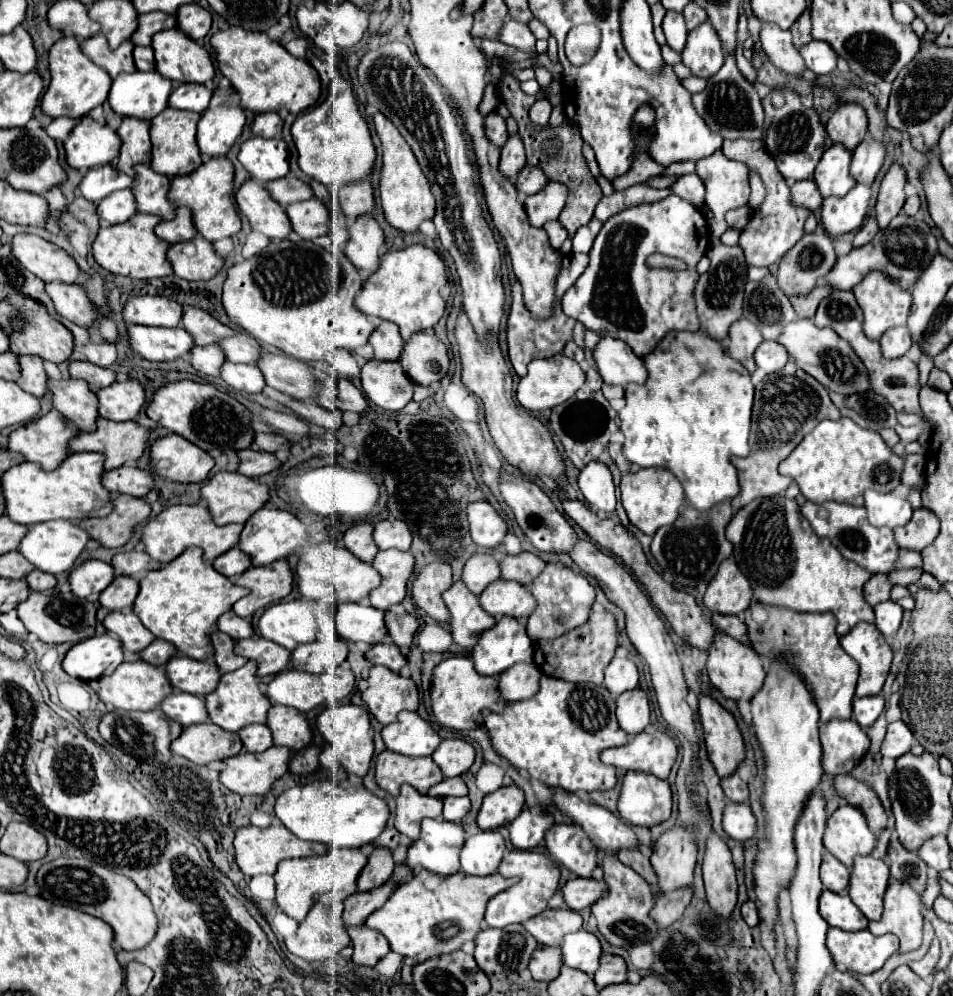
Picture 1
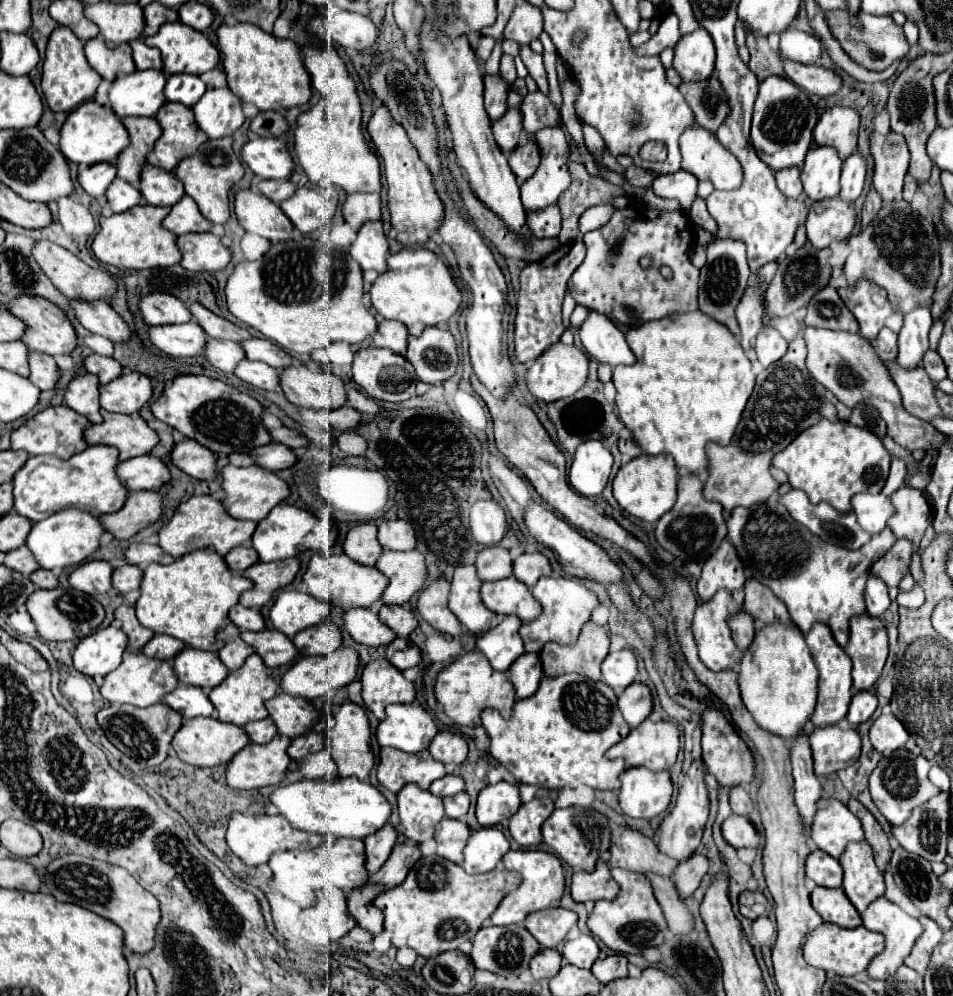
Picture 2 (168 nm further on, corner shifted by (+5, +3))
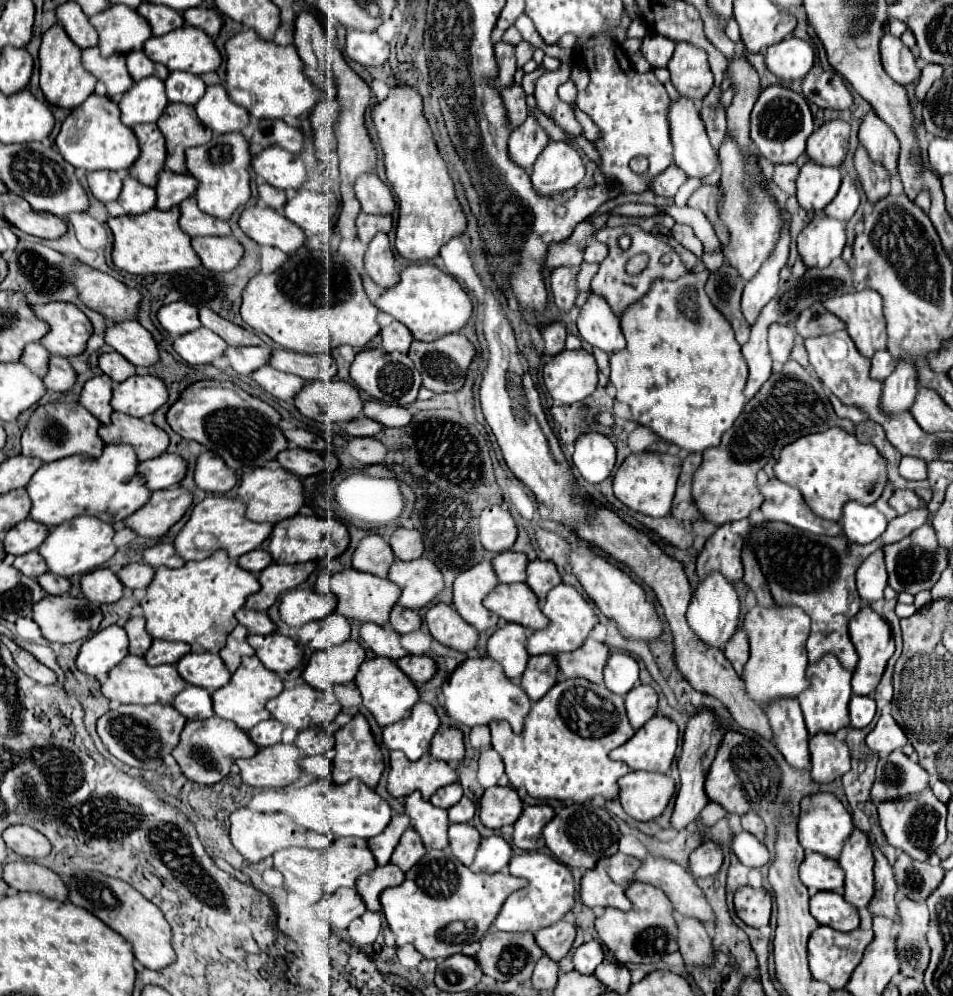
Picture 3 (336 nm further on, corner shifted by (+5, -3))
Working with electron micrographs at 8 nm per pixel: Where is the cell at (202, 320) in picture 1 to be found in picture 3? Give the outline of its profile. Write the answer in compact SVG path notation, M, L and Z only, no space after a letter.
M209 308L199 310L199 320L205 328L219 334L229 346L261 346L263 344L261 338L255 332L249 332L249 330L237 326L237 324L231 324L229 320L217 316Z

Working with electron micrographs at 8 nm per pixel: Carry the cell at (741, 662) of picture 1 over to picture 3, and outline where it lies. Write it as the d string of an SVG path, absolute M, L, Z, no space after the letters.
M717 572L709 574L699 582L699 588L695 590L687 610L687 622L695 632L695 636L699 638L699 642L703 642L707 648L719 648L719 650L725 648L725 644L731 640L731 636L739 626L739 616L741 616L739 598L731 582L727 582Z

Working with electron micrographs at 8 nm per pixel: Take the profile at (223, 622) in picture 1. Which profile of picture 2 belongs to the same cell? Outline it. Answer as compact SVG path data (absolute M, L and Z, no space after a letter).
M237 604L237 606L231 608L229 618L231 618L231 622L237 624L241 630L257 632L257 630L263 630L263 628L265 628L265 618L261 616L261 612L255 610L255 608L245 608L245 606L241 606L241 604Z

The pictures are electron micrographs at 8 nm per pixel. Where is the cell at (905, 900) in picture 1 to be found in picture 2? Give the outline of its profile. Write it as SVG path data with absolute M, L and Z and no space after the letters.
M883 896L877 898L875 902L871 902L867 906L867 910L861 914L861 918L863 918L863 926L867 926L871 932L879 932L885 938L885 948L871 960L871 964L867 966L865 974L871 980L885 980L885 978L893 976L899 970L899 966L903 966L903 960L909 956L915 940L921 936L923 926L919 924L917 918L905 914L899 906L895 906L893 902L889 902Z

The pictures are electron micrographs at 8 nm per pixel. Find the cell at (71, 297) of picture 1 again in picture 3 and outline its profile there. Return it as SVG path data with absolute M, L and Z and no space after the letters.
M113 322L105 328L105 344L109 344L123 358L131 360L133 366L151 366L159 360L157 344L153 336L137 322Z

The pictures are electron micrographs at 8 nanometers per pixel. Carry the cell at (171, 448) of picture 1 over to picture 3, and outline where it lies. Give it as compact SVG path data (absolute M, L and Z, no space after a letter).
M207 450L197 456L195 484L205 492L229 492L237 484L237 478L227 470L223 458Z

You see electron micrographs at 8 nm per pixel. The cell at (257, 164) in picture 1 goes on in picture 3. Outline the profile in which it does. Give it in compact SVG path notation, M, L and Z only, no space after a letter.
M271 146L259 152L251 162L255 174L259 174L267 184L289 190L289 188L301 188L305 184L305 164L299 156L279 148Z

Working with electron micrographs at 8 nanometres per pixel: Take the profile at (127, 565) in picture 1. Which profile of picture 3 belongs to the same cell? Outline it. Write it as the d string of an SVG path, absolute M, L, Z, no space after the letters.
M165 542L147 548L147 550L143 552L143 562L149 564L149 566L153 566L153 568L159 568L159 566L181 568L181 566L185 564L183 558L179 558L179 556L175 554L173 544L165 544Z

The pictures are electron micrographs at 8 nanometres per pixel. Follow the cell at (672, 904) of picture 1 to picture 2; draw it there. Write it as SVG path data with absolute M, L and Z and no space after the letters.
M693 852L689 856L689 860L681 862L677 866L677 870L675 870L675 876L673 876L673 882L677 884L679 894L683 898L691 896L697 890L701 878L707 874L707 870L709 870L709 860L703 854L695 854Z

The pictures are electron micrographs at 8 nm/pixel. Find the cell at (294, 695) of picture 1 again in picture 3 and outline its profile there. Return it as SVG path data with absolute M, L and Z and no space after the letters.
M347 640L329 650L315 652L301 678L315 690L331 690L333 686L353 682L363 660L365 650L357 642Z

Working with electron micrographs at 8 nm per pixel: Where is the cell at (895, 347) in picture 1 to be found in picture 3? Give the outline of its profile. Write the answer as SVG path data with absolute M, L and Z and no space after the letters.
M879 350L871 358L871 376L883 382L895 370L895 366L897 366L897 360L887 350Z

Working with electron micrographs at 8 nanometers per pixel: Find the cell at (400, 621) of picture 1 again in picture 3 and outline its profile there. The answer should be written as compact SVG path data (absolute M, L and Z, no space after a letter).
M393 606L391 614L389 614L389 624L393 626L395 632L407 634L407 632L419 630L421 618L415 610L409 610L409 608L403 608L403 606Z

